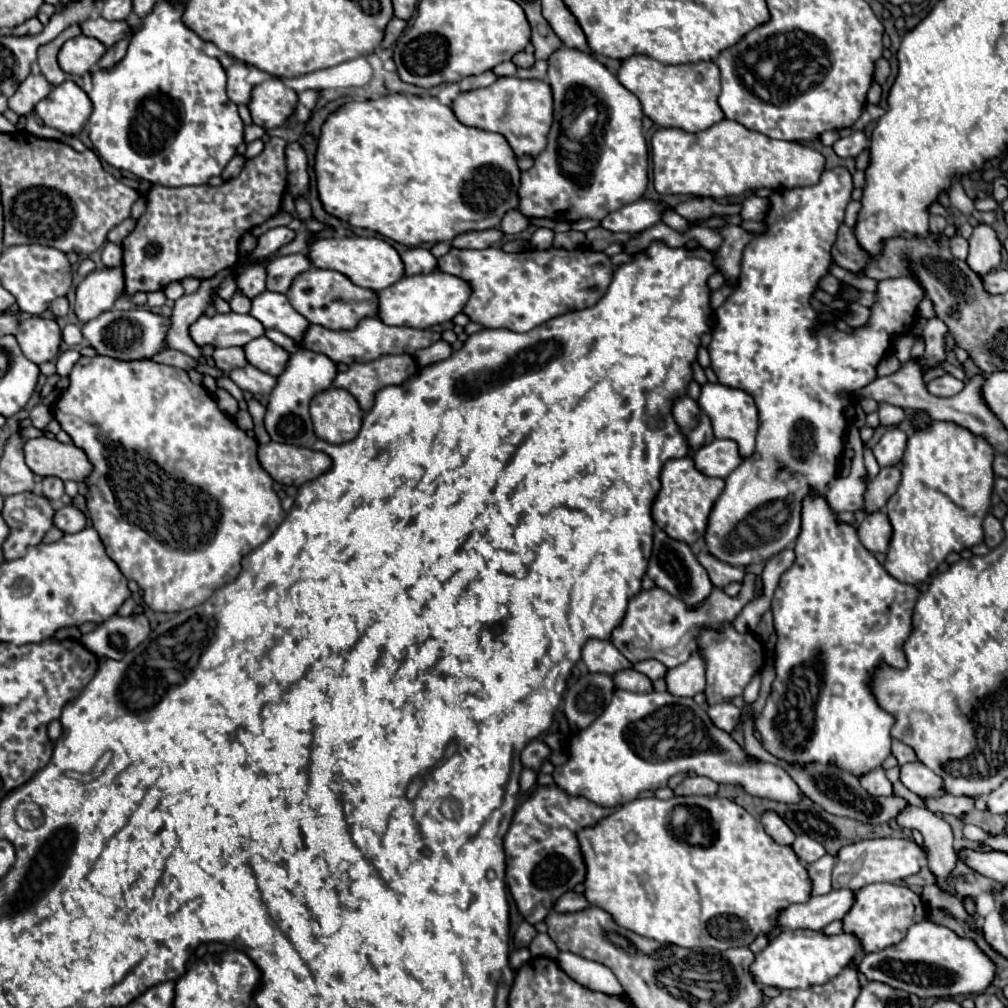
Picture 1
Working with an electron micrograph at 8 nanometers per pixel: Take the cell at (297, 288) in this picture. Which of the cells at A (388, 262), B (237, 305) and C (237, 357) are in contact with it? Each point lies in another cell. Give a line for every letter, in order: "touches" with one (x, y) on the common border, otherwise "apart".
A: touches (345, 277)
B: apart
C: apart

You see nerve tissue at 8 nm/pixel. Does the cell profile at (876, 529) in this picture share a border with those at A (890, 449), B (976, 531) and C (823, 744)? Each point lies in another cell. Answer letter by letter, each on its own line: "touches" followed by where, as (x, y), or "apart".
A: apart
B: touches (891, 529)
C: touches (862, 543)

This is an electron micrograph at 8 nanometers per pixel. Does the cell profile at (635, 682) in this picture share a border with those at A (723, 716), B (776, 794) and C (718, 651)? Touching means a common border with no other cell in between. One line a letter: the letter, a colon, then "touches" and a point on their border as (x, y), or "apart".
A: apart
B: touches (633, 690)
C: apart

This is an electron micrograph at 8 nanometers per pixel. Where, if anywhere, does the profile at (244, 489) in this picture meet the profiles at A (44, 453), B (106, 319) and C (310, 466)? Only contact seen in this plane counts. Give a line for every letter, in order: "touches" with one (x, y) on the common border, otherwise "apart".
A: touches (85, 457)
B: touches (123, 361)
C: touches (262, 466)

